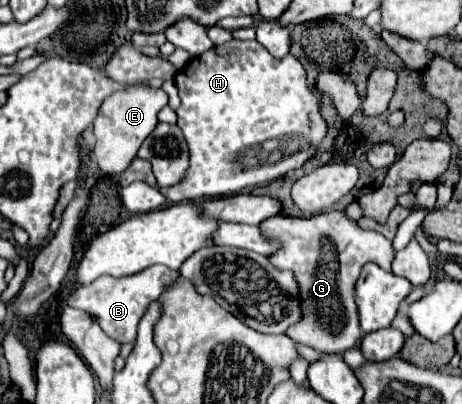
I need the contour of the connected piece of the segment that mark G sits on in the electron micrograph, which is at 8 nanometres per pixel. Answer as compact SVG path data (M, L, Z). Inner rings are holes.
M325 212L315 216L273 216L259 226L265 236L277 240L281 248L267 256L269 262L281 270L291 270L299 286L301 320L289 326L287 336L303 346L315 348L321 354L341 354L361 340L359 312L353 300L353 288L361 268L367 262L391 270L395 256L391 240L375 230L363 230L343 212Z

